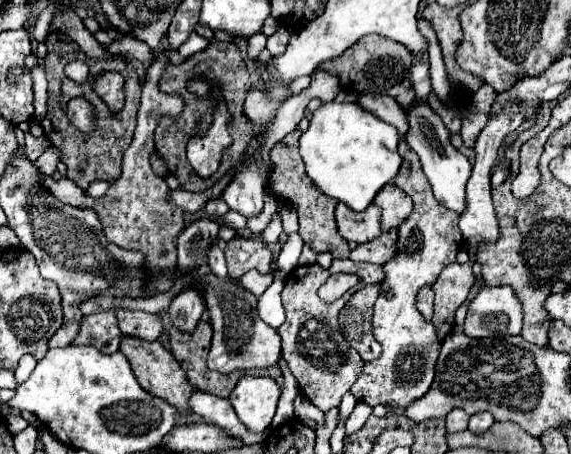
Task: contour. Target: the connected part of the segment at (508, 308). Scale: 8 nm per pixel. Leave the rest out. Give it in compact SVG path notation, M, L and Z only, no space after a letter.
M509 285L485 287L471 301L465 319L465 335L471 337L507 337L519 335L523 325L523 307L515 289Z

